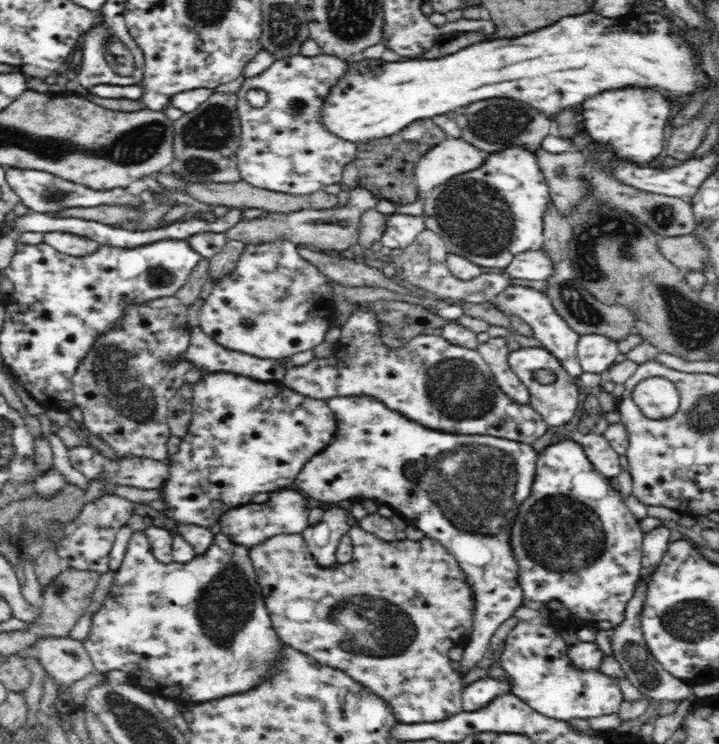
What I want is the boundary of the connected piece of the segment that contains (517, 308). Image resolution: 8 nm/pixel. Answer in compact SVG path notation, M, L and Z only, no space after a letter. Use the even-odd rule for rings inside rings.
M509 284L494 298L494 306L504 314L512 317L520 317L530 325L532 336L553 354L559 364L571 377L580 376L583 373L579 355L577 354L577 342L580 334L572 330L568 323L556 312L550 299L544 291L538 291L531 287Z

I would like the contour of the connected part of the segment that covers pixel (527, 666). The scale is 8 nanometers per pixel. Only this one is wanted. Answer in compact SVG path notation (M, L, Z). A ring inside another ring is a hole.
M575 437L564 438L564 440L554 440L542 452L538 453L535 479L531 486L530 496L517 508L517 515L511 526L511 535L509 538L511 549L513 550L514 559L518 562L518 583L522 588L523 602L522 606L518 607L513 616L518 619L518 624L510 630L508 637L504 643L504 651L500 654L499 664L509 674L509 678L513 680L512 694L522 700L526 705L530 706L534 711L549 716L554 720L568 721L572 718L596 718L598 716L608 716L608 714L616 714L620 710L622 702L625 701L619 684L615 678L606 674L602 674L599 670L582 671L570 663L566 650L568 650L568 642L559 636L559 631L573 629L588 628L602 621L610 621L615 626L624 622L624 614L628 602L634 595L637 583L642 576L641 561L642 561L642 540L645 535L640 529L639 520L635 517L626 503L622 500L622 494L612 488L609 479L594 470L593 464L588 460L583 448L577 443ZM550 602L558 602L562 604L565 612L570 612L567 619L558 618L556 615L550 615L547 606Z

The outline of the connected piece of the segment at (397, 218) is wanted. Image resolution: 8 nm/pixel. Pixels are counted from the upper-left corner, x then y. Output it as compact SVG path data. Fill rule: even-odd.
M402 214L386 215L386 228L380 242L389 249L406 248L426 229L422 217Z

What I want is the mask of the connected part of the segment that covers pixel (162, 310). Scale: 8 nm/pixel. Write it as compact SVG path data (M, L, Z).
M175 296L152 299L139 305L125 302L124 298L124 310L119 321L113 329L98 336L72 377L74 402L83 413L86 428L90 434L105 440L118 457L148 457L165 461L169 455L166 443L171 432L167 425L167 404L185 383L185 374L193 368L186 358L182 358L191 339L187 308Z

